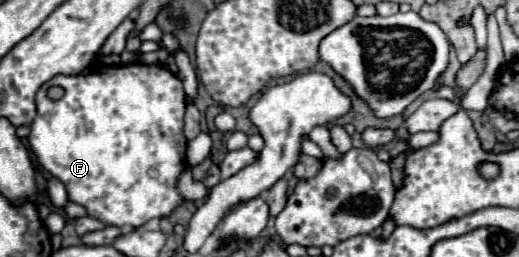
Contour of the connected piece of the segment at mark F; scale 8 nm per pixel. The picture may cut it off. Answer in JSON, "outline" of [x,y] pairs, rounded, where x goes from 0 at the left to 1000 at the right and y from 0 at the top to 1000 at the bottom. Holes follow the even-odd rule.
{"outline":[[[185,245],[150,292],[108,292],[69,362],[73,447],[54,525],[62,588],[73,603],[81,650],[127,720],[135,782],[166,805],[173,844],[208,875],[262,891],[297,844],[324,844],[351,782],[339,704],[358,650],[358,533],[351,510],[358,362],[351,315],[312,261],[281,245]],[[104,331],[123,346],[123,377],[112,393],[89,370]]]}

